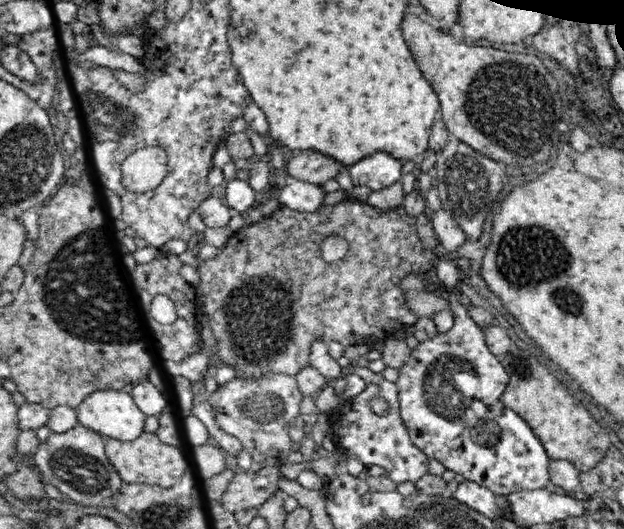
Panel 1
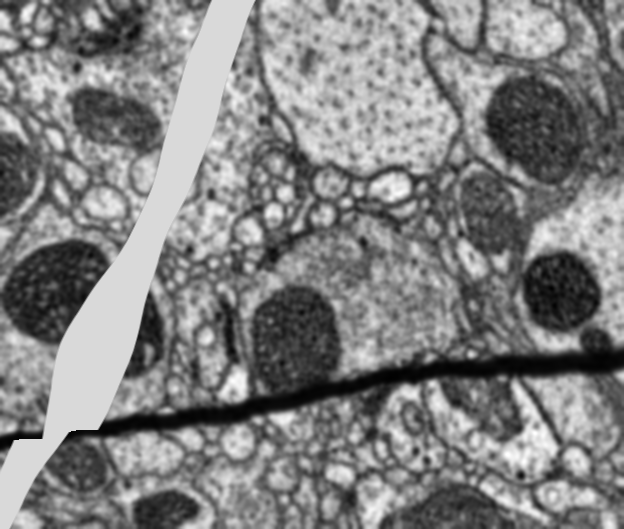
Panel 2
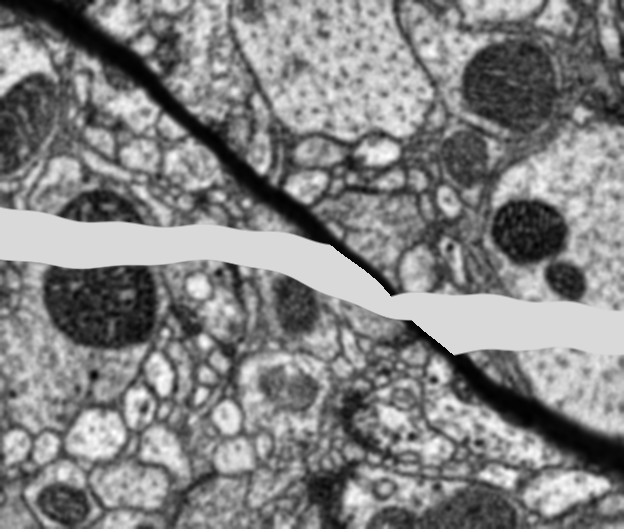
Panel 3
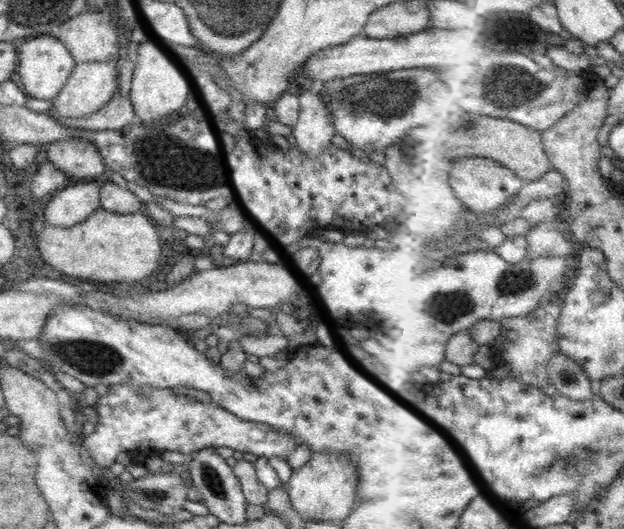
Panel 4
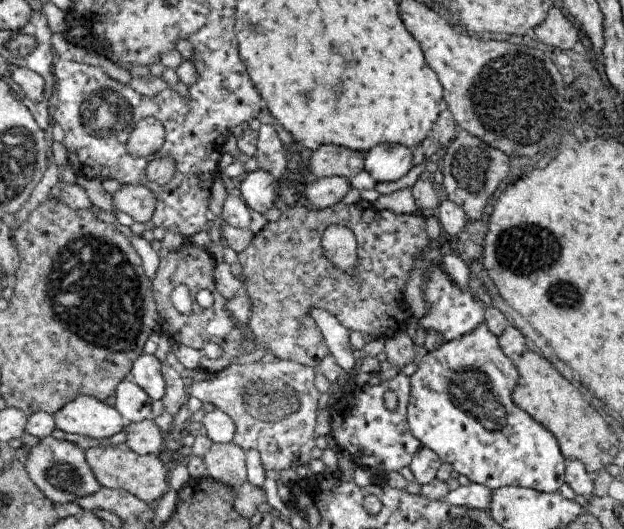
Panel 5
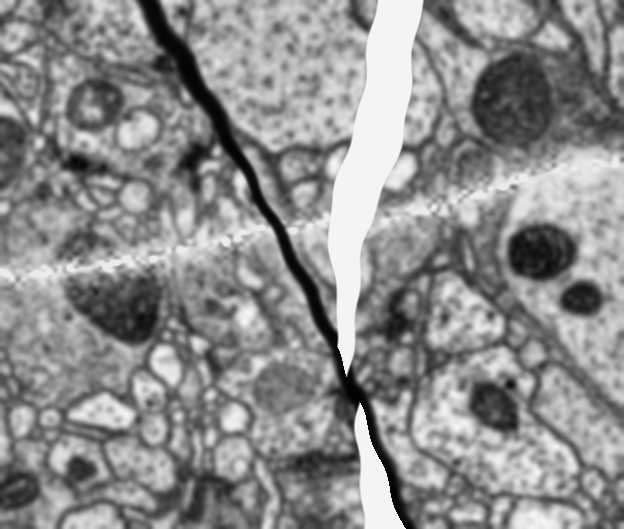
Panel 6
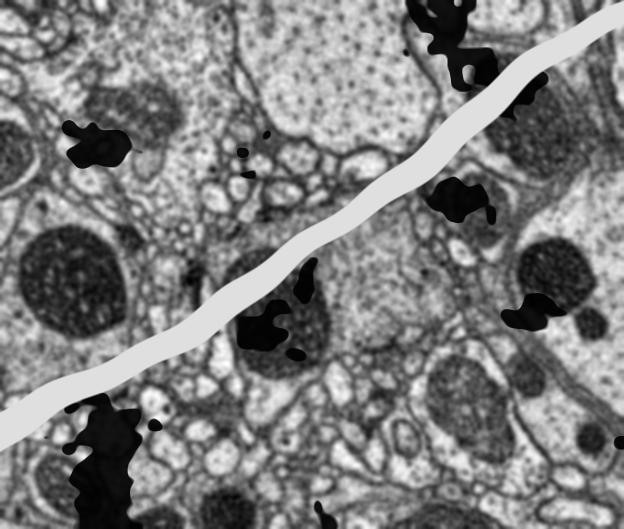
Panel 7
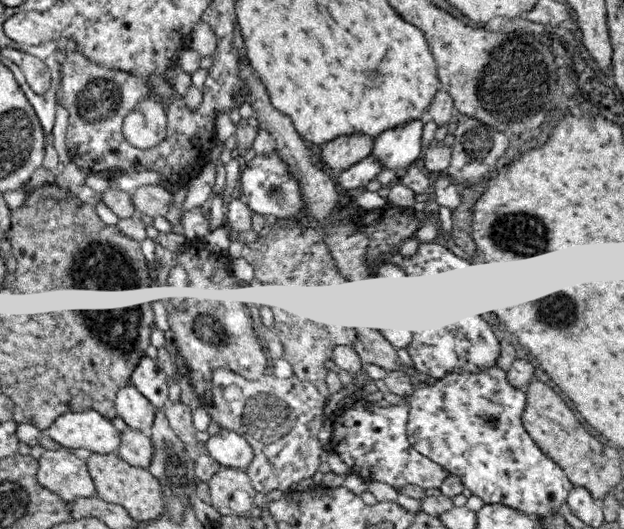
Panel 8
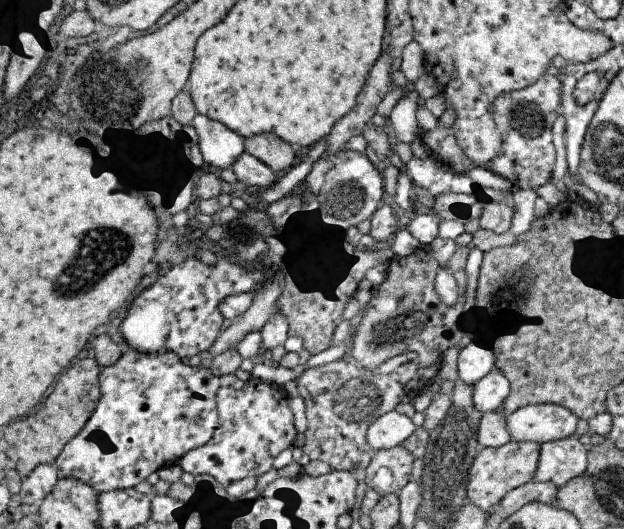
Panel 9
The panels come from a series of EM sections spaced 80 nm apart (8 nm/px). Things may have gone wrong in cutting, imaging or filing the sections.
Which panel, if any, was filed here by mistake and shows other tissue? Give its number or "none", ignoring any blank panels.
4

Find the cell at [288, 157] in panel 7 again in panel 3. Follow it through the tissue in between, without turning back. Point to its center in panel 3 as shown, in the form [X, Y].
[317, 152]

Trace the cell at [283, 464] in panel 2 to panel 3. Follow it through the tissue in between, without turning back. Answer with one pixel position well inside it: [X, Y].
[262, 488]

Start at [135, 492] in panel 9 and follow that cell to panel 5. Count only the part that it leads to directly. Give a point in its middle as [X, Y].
[530, 513]

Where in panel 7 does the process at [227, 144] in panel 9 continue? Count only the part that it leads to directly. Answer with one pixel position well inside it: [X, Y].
[366, 166]

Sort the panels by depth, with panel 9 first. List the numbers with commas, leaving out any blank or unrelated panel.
9, 8, 6, 5, 3, 1, 2, 7

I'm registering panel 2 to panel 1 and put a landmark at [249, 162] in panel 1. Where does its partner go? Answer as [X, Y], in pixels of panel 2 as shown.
[283, 179]

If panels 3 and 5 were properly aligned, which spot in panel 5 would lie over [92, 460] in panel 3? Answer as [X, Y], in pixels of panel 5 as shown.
[89, 439]

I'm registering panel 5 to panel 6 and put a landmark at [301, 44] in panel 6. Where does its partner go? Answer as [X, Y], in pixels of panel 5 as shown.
[342, 39]

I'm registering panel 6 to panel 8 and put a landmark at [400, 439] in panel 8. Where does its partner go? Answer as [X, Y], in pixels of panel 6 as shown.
[403, 437]

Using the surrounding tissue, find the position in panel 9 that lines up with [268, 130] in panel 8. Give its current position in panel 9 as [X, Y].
[354, 136]

